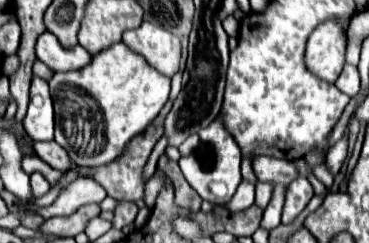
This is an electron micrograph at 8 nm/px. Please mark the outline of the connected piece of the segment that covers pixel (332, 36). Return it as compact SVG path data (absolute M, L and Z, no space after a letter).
M328 20L320 24L308 38L304 64L328 84L334 84L344 68L346 36L340 20Z

